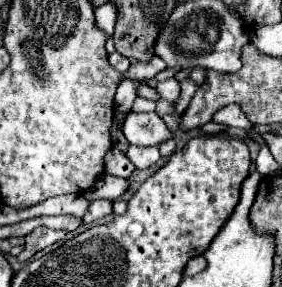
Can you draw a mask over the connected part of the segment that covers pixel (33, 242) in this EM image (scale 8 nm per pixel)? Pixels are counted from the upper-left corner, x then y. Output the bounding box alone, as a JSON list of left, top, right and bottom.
[18,227,66,261]

